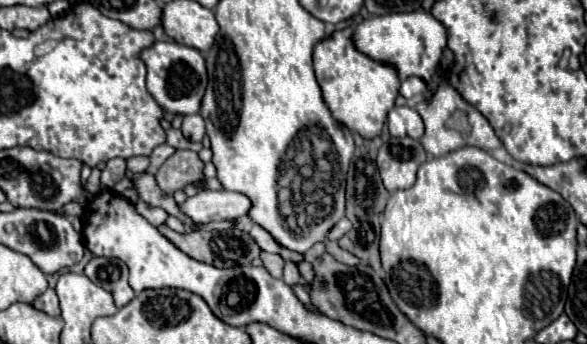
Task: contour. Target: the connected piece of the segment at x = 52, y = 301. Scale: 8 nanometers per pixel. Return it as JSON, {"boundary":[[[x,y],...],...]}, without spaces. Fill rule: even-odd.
{"boundary":[[[46,289],[40,297],[36,297],[32,305],[40,311],[46,311],[52,317],[60,317],[60,303],[58,303],[58,295],[54,289]]]}

